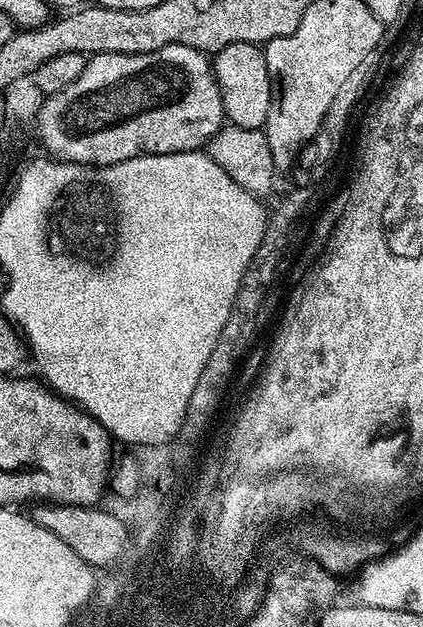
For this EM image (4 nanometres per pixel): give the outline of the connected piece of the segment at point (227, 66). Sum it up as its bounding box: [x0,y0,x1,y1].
[212,42,272,130]

